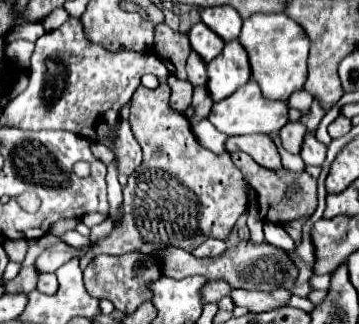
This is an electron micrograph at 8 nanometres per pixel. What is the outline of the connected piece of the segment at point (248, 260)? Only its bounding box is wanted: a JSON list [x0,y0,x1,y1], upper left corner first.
[161,240,299,292]

